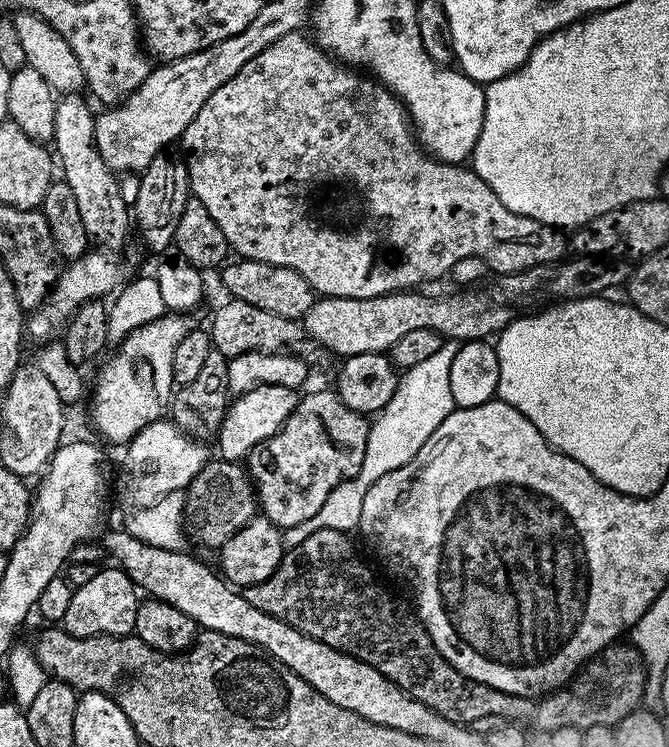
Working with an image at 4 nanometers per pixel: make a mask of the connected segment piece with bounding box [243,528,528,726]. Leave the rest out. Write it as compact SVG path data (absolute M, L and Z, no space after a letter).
M314 530L310 538L298 542L298 546L287 549L280 560L278 570L266 578L266 582L255 584L243 589L246 602L316 640L326 642L326 646L334 646L378 670L390 682L397 684L404 692L408 692L430 706L437 717L450 720L453 724L465 726L475 725L475 720L499 718L504 722L520 722L527 714L527 703L518 702L517 697L506 694L502 690L494 690L485 684L476 684L472 680L465 680L462 673L454 670L446 658L434 646L430 634L420 623L419 616L411 607L408 608L400 600L395 600L382 585L376 581L374 573L368 569L368 564L356 553L352 545L353 537L346 532L330 530Z

